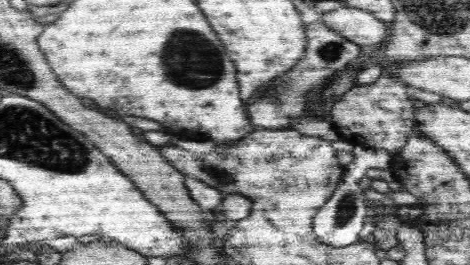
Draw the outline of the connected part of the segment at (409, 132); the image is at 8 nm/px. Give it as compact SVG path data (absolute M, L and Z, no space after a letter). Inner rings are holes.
M390 73L379 76L372 84L358 84L349 88L342 98L334 103L332 109L332 125L339 137L343 140L351 141L351 145L361 148L381 148L391 155L399 153L406 146L409 137L413 136L415 115L417 115L412 97L408 93L408 85L401 83Z

